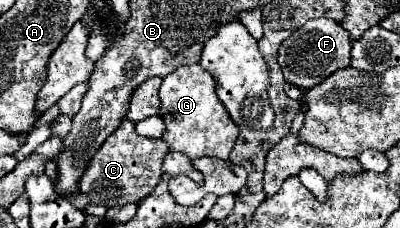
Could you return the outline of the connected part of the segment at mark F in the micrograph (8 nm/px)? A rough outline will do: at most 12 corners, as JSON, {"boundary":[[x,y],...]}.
{"boundary":[[319,17],[281,43],[289,83],[311,89],[349,67],[351,37]]}

